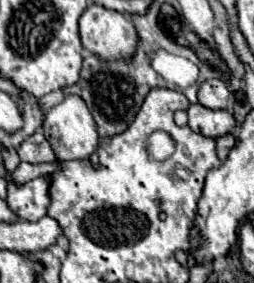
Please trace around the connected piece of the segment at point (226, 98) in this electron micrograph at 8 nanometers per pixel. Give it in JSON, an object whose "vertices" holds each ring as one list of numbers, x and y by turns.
{"vertices":[[220,78,204,80,200,84,200,90,198,90,198,102,202,106,206,106,206,108,222,110,222,108,230,108,232,94,230,94,230,90,226,88,226,84]]}

